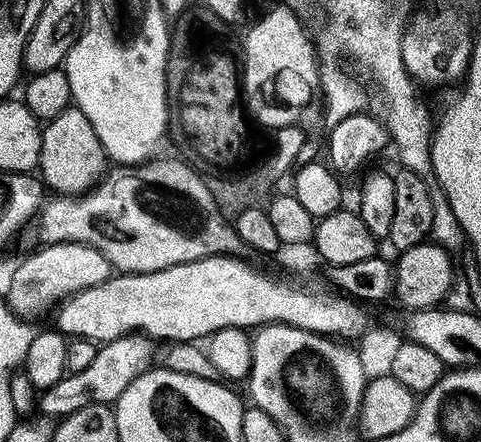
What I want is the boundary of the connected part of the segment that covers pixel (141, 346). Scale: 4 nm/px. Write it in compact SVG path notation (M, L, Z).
M127 334L115 341L102 343L88 368L79 373L68 373L55 385L42 391L37 400L38 411L54 418L64 418L93 402L113 404L125 390L152 365L156 343L144 334Z

